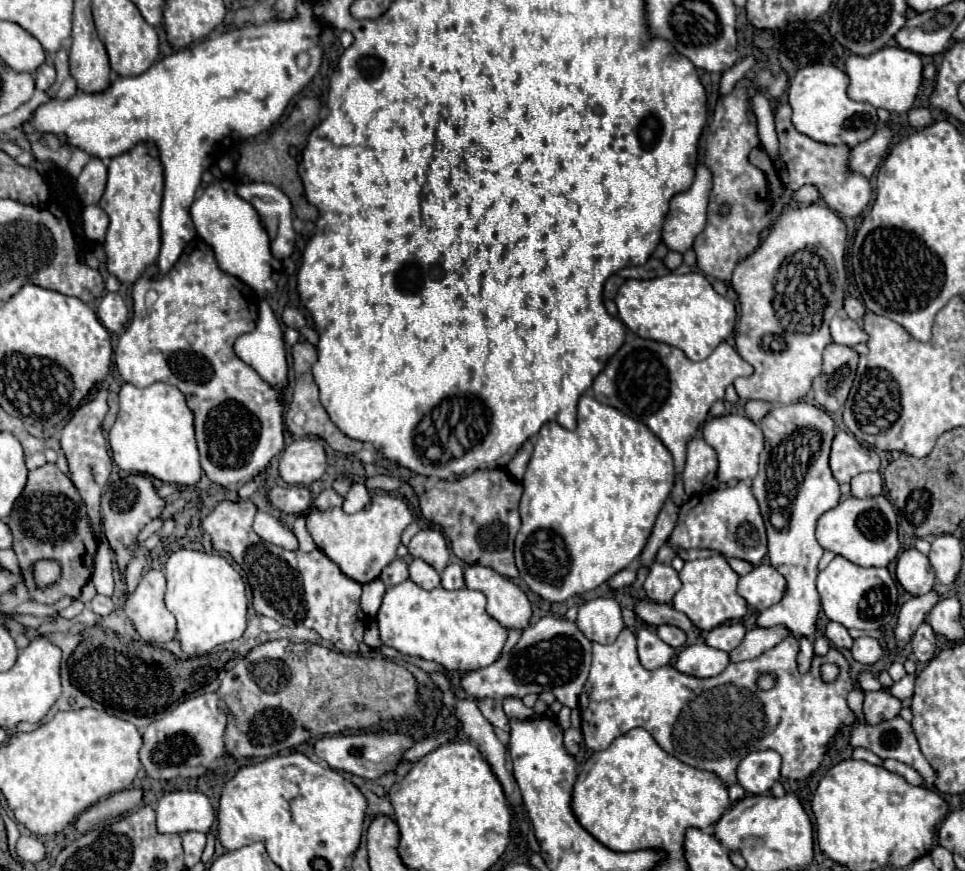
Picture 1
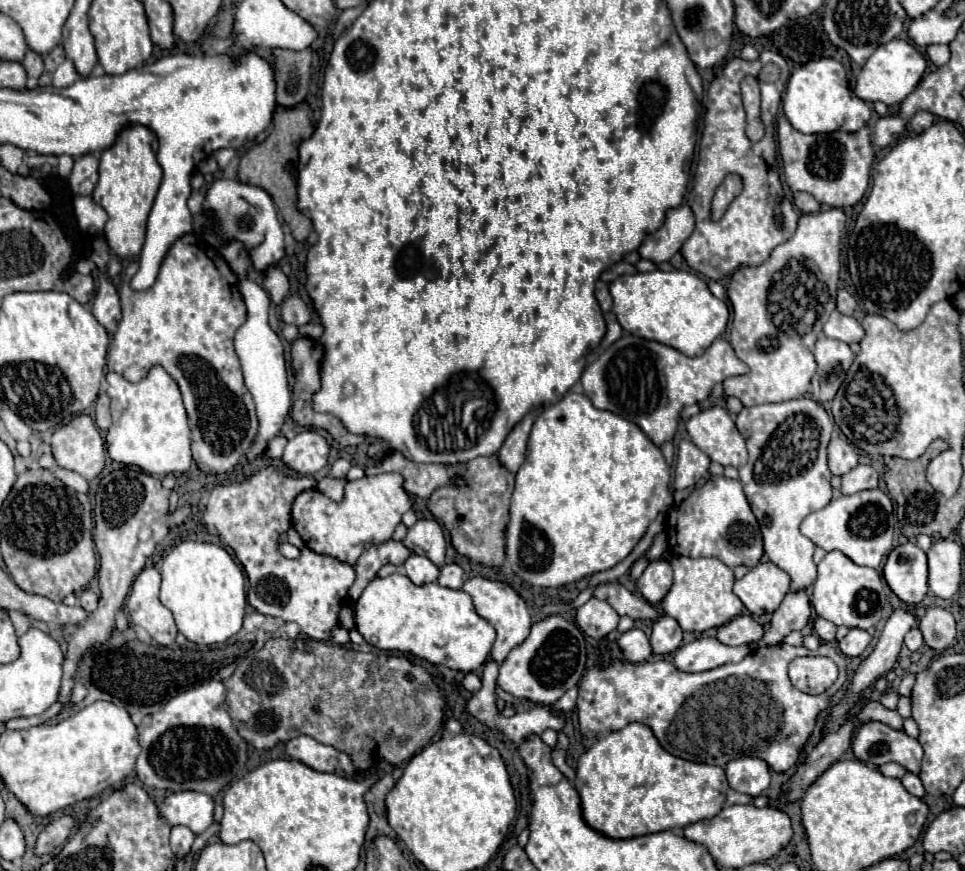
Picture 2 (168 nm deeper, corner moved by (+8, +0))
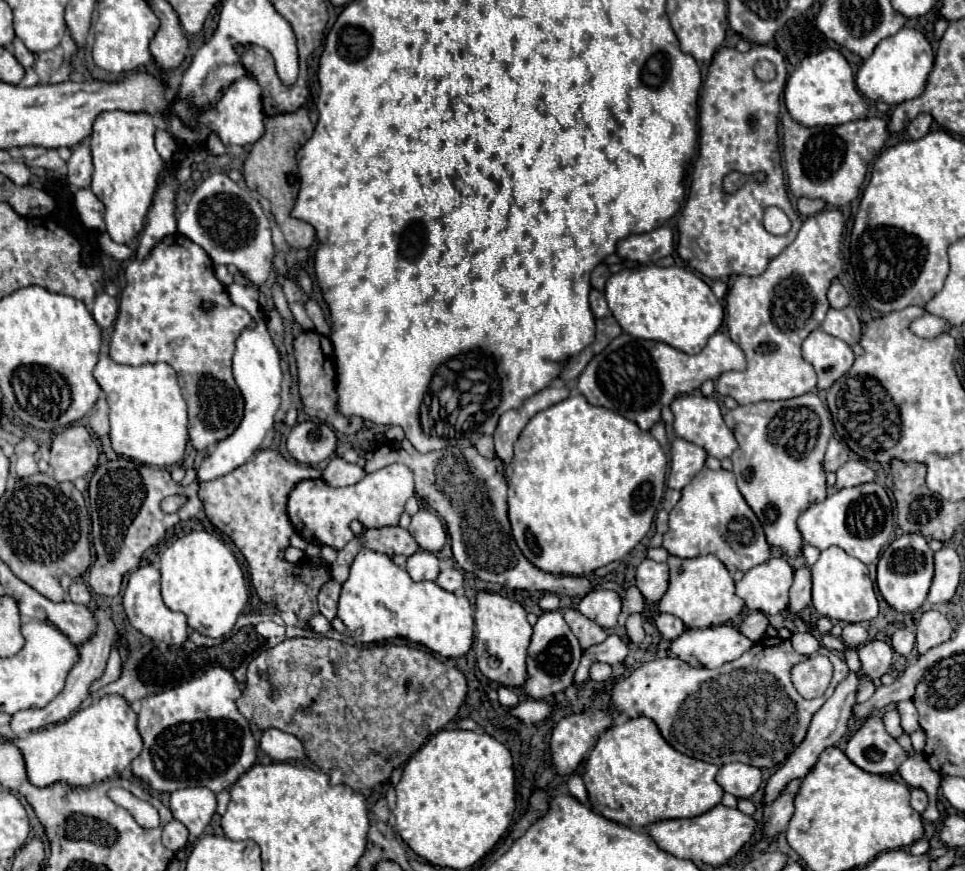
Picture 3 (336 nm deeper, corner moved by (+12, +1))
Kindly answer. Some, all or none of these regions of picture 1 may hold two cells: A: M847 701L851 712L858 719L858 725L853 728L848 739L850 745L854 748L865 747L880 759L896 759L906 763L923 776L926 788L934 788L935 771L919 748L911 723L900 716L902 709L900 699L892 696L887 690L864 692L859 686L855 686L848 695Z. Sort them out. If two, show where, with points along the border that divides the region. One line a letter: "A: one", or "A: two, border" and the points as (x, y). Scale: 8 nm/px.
A: two, border (864, 692), (861, 710), (867, 722), (876, 724), (899, 716)

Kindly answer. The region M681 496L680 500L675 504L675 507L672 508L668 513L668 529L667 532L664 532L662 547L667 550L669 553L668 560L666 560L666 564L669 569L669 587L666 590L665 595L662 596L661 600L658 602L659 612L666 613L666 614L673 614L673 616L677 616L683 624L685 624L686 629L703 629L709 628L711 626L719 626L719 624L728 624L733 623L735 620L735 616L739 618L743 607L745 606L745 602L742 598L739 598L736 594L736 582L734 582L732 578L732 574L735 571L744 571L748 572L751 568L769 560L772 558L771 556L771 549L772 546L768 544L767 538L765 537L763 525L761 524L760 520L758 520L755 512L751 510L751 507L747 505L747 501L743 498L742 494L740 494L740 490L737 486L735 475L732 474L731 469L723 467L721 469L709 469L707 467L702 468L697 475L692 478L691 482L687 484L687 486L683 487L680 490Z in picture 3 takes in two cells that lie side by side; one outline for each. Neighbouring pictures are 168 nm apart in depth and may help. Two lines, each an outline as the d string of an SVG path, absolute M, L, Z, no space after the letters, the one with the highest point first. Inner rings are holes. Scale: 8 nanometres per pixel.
M704 467L680 492L680 500L668 513L667 532L662 534L662 547L669 555L691 559L712 554L731 575L735 571L748 572L772 558L772 546L767 542L763 525L740 494L731 469Z
M706 554L697 558L684 559L678 556L670 555L666 564L669 569L669 587L665 595L658 602L659 612L673 614L677 616L686 629L703 629L711 626L719 626L719 624L733 623L735 616L739 618L745 602L736 594L736 582L734 582L731 573L723 562L716 558L715 555Z

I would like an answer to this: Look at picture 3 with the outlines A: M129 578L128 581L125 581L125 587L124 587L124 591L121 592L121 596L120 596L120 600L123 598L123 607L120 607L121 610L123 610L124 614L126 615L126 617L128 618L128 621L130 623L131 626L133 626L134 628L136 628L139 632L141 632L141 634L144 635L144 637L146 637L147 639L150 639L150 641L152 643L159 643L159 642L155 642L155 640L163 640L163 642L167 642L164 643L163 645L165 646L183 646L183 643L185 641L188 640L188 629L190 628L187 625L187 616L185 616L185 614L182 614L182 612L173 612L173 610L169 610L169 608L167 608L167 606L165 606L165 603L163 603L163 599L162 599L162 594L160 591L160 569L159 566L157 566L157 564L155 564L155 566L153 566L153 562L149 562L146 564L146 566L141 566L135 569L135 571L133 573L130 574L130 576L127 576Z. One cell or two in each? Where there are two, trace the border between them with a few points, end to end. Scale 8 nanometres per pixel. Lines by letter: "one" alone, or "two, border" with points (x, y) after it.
A: one

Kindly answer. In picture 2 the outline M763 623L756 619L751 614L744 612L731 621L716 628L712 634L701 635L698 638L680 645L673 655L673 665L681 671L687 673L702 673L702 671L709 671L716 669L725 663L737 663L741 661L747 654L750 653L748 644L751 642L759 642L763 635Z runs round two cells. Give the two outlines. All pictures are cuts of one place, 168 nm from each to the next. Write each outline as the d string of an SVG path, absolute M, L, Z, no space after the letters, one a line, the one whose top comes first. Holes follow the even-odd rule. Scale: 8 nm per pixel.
M744 612L731 621L712 631L715 639L723 645L739 647L751 642L759 642L763 635L763 623L751 614Z
M712 634L680 645L673 655L673 665L687 673L702 673L725 663L737 663L750 653L748 645L730 647L723 645Z

